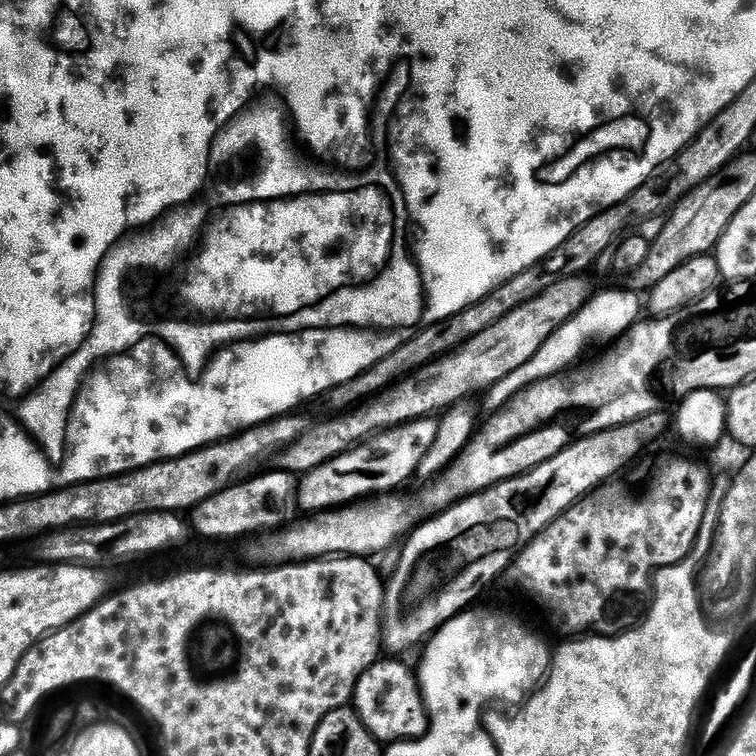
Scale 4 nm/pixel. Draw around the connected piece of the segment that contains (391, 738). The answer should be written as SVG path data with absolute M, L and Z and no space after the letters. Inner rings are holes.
M387 658L372 665L360 676L354 693L354 707L362 722L381 742L399 742L401 740L419 740L428 732L428 709L424 707L424 696L420 693L417 677L404 664L395 664Z

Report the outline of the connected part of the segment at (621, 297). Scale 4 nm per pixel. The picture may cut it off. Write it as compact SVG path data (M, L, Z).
M627 290L604 292L601 296L600 293L593 295L588 305L582 310L578 310L578 314L574 314L574 318L570 318L562 326L558 326L558 330L554 330L554 334L550 334L550 338L546 338L542 350L538 350L538 354L534 354L534 358L530 358L530 362L518 366L518 370L514 370L514 374L506 374L506 378L502 378L496 385L488 389L483 397L485 406L492 408L488 410L499 410L505 404L509 404L523 388L529 388L531 384L537 384L540 380L556 378L567 373L573 367L571 364L595 340L602 339L607 332L627 333L628 329L638 320L632 300L634 300L633 293Z

